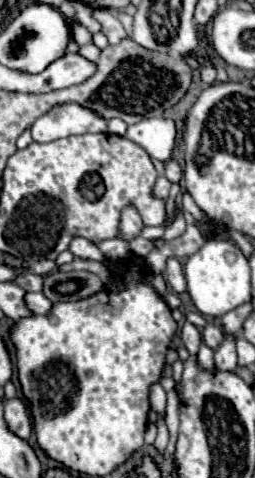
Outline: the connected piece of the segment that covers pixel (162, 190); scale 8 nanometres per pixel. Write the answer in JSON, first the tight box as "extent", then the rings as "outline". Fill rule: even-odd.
{"extent":[153,176,171,200],"outline":[[[159,176],[159,178],[157,178],[157,182],[155,182],[155,186],[153,186],[153,196],[163,200],[163,198],[167,198],[167,196],[169,196],[169,188],[171,188],[171,182],[167,182],[167,178]]]}

